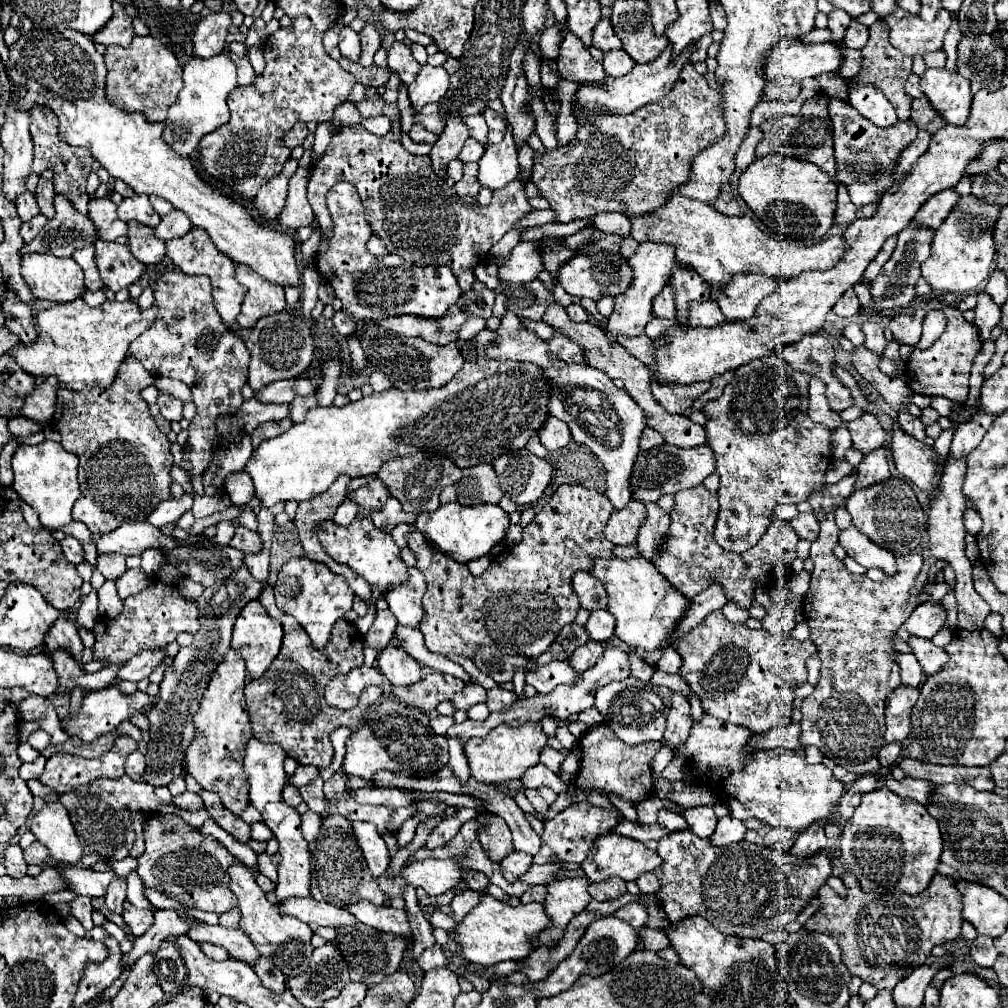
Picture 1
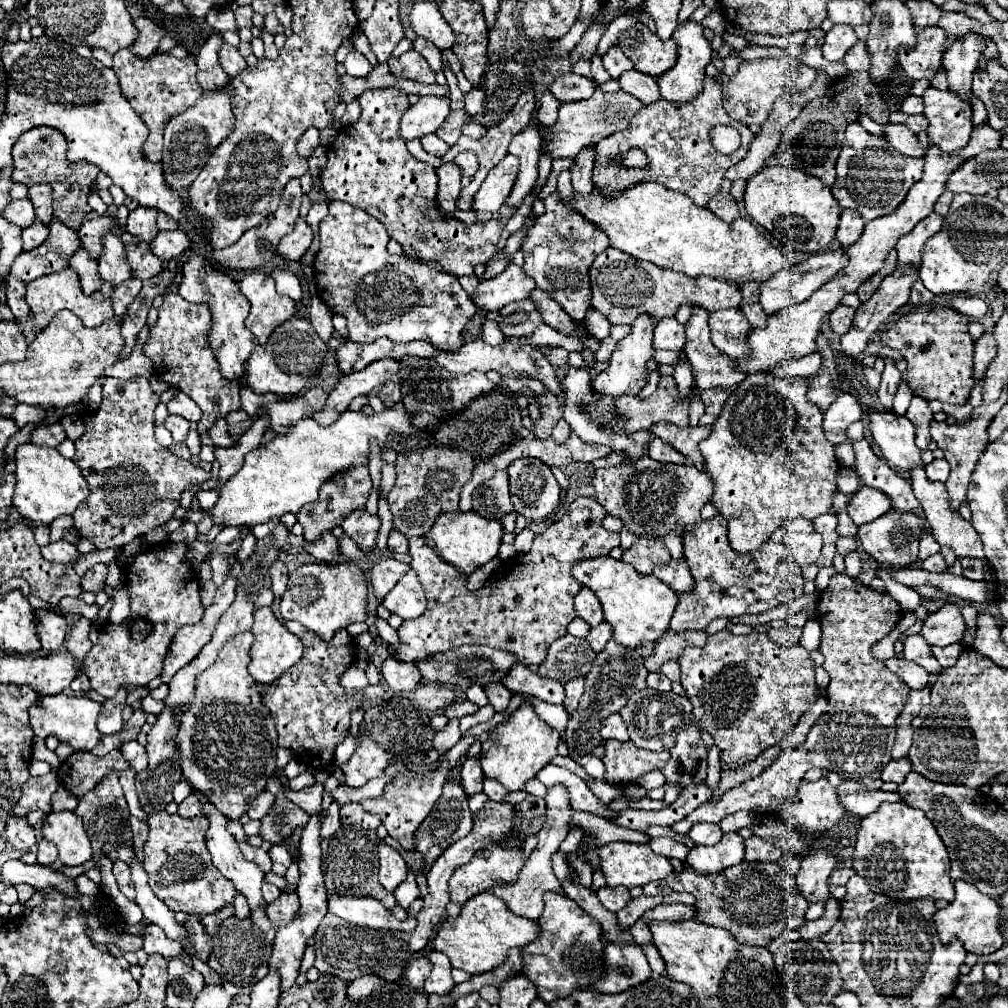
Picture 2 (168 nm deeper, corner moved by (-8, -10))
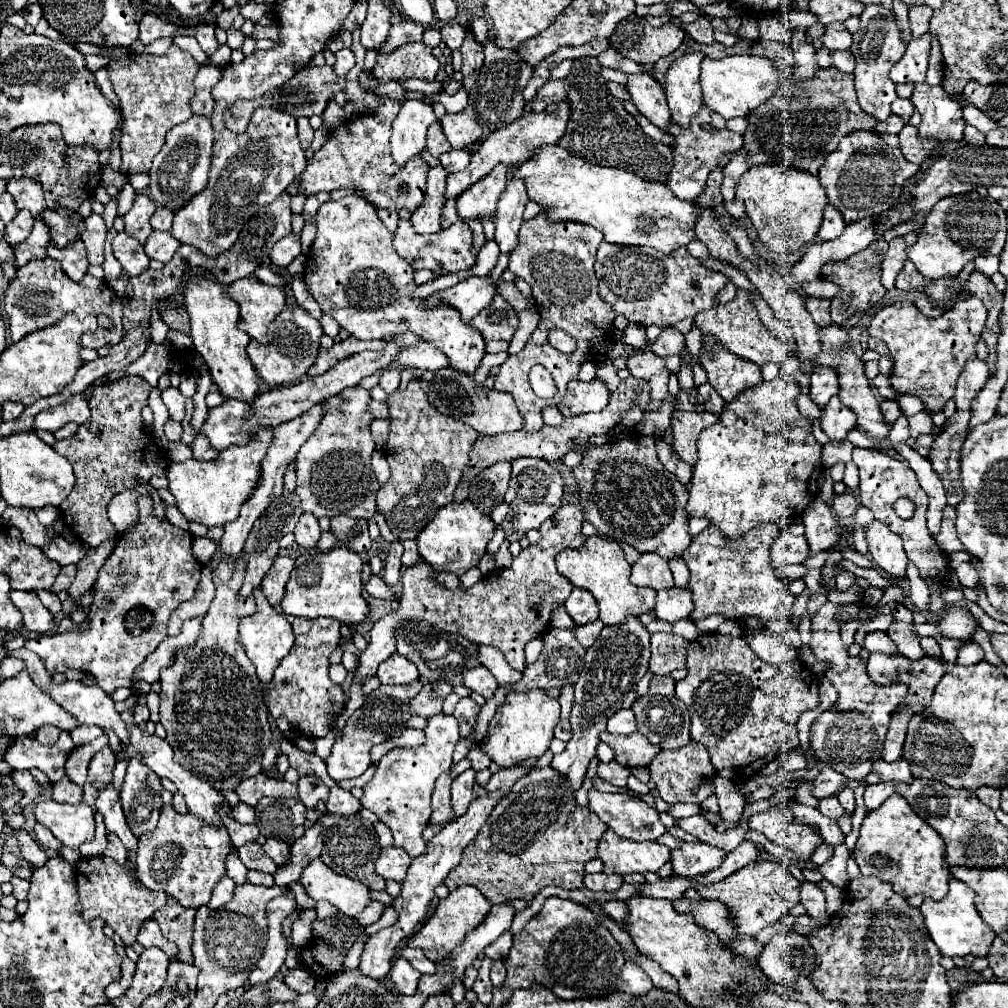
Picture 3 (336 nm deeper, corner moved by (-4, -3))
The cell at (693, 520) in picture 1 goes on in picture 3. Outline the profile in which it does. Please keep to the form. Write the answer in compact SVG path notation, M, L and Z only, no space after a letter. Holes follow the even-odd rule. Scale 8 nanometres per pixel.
M766 523L754 527L740 539L728 539L720 533L718 527L704 529L684 551L686 565L690 571L690 591L694 601L694 611L690 615L692 621L720 613L732 621L744 617L756 617L764 625L768 621L792 621L796 597L788 591L786 583L776 577L776 569L770 565L768 549L778 537L778 525Z

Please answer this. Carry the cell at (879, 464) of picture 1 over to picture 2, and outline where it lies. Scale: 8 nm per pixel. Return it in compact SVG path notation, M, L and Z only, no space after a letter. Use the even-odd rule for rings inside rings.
M862 486L856 494L852 494L852 500L848 504L848 514L854 520L856 526L876 520L880 514L884 514L890 508L890 498L870 486Z

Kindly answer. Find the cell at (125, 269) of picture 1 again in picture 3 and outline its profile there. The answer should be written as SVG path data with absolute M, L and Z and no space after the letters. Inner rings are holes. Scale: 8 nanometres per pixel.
M96 213L84 219L84 231L82 241L88 251L88 263L90 265L102 265L104 263L104 241L106 241L106 225L104 219Z

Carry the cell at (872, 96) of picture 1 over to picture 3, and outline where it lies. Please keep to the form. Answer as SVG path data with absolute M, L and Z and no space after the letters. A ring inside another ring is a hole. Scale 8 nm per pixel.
M904 125L898 137L900 137L900 151L910 163L916 163L916 165L922 165L928 157L934 157L934 151L940 147L940 141L936 139L920 141L918 129L914 125Z

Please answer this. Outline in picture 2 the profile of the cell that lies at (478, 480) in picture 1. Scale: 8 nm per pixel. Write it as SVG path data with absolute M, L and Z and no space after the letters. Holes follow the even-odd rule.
M498 470L490 480L482 482L472 492L472 510L490 520L500 520L504 514L514 512L506 470Z

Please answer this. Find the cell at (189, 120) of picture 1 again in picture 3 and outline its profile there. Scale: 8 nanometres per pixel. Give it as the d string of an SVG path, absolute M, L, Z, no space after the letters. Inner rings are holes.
M192 115L186 123L180 127L174 127L172 133L168 133L168 141L162 147L162 151L154 157L152 169L148 171L152 183L150 183L150 197L170 209L178 211L188 201L198 195L206 183L210 173L210 161L212 161L212 125L210 119L204 119L202 115Z

